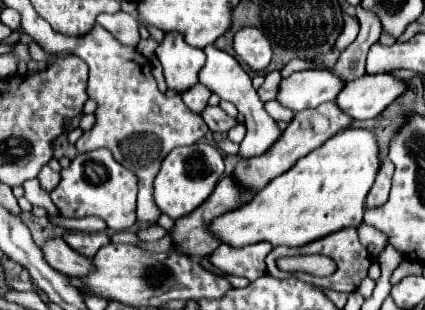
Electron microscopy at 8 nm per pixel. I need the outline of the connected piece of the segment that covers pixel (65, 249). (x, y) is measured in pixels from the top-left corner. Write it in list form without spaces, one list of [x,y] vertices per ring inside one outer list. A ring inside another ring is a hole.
[[[51,239],[41,249],[43,249],[47,263],[53,269],[57,269],[69,277],[81,277],[81,275],[89,275],[95,271],[93,259],[77,253],[63,239]]]

